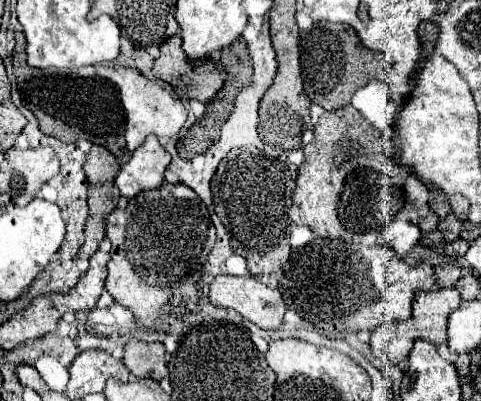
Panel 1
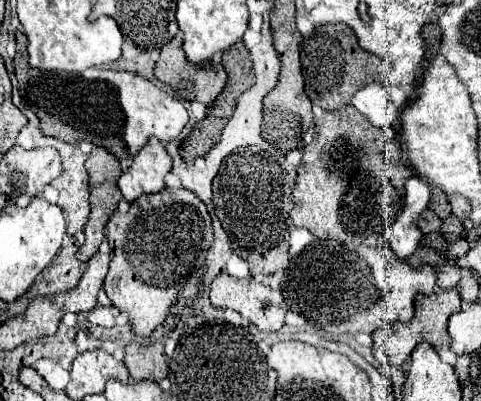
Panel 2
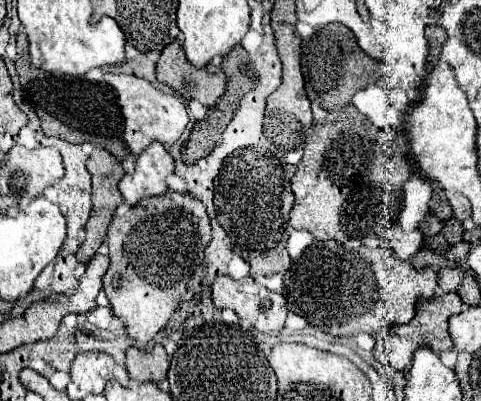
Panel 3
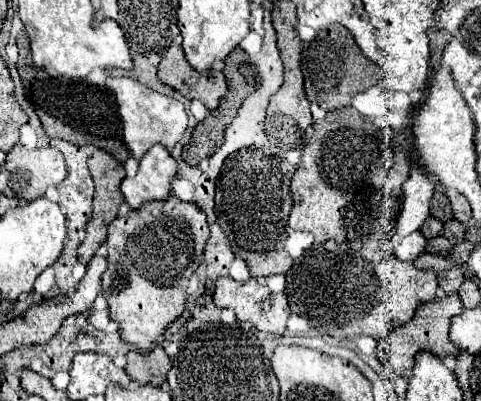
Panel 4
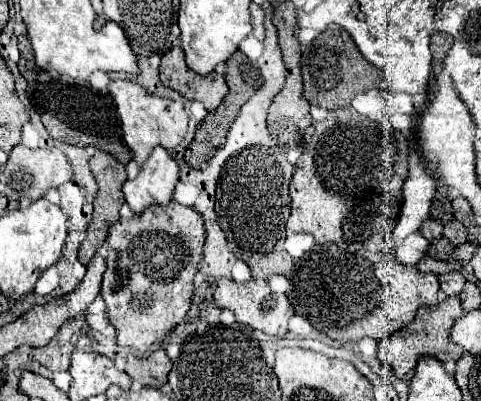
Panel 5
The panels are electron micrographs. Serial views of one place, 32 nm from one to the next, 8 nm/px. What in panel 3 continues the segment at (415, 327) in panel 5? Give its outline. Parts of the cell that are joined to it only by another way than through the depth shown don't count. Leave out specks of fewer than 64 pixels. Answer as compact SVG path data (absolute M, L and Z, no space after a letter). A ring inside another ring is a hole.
M456 292L444 294L440 298L432 298L432 300L420 300L418 306L416 306L416 316L408 324L394 326L388 332L382 332L382 334L374 336L374 340L376 340L376 358L382 364L388 364L390 368L394 368L398 372L404 372L412 366L412 354L420 346L426 346L426 348L434 350L436 354L452 350L452 340L450 340L450 334L448 334L448 318L456 312L462 312L460 298L458 298Z

